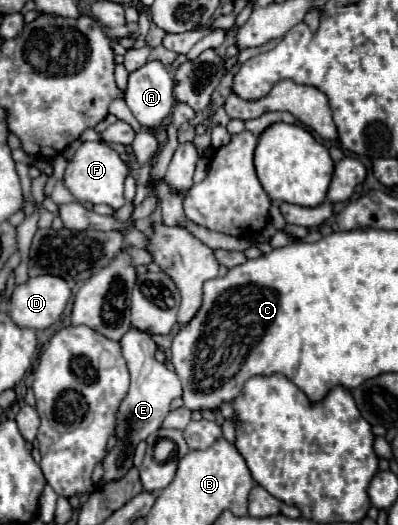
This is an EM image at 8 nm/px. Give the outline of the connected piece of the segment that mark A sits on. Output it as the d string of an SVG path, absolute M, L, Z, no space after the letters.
M148 62L128 76L124 100L144 128L156 128L172 112L174 84L170 70L160 62Z

